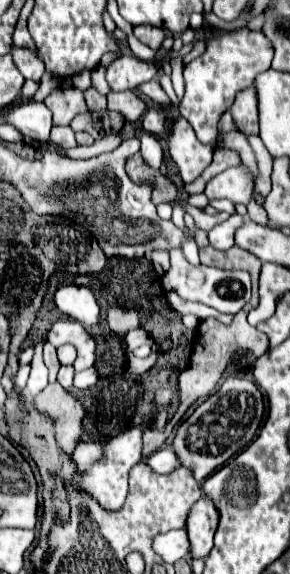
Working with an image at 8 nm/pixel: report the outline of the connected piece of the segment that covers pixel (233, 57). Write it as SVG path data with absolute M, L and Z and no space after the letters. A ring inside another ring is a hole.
M236 28L224 36L214 38L210 30L206 30L208 48L206 52L184 66L184 82L186 92L180 102L180 114L190 122L200 142L217 147L218 122L222 114L228 110L235 99L236 92L252 86L254 78L260 72L266 72L272 62L272 46L262 32L250 32L248 28Z

